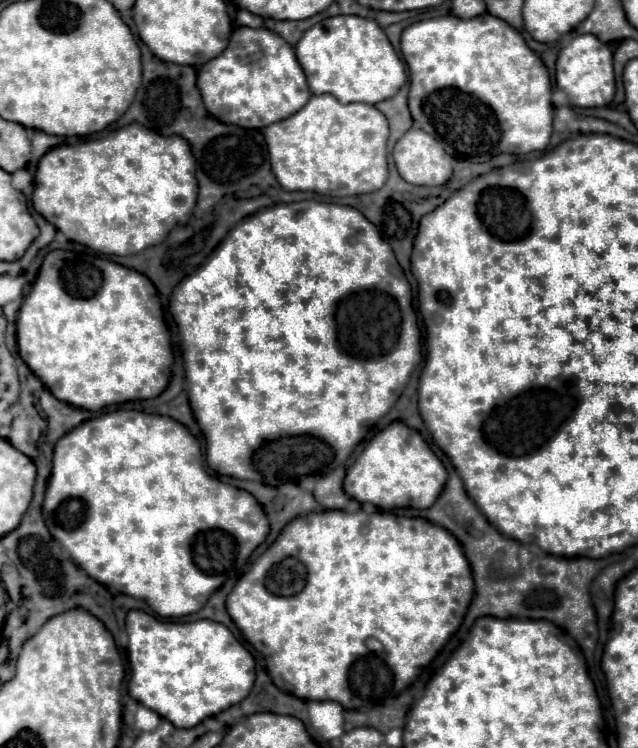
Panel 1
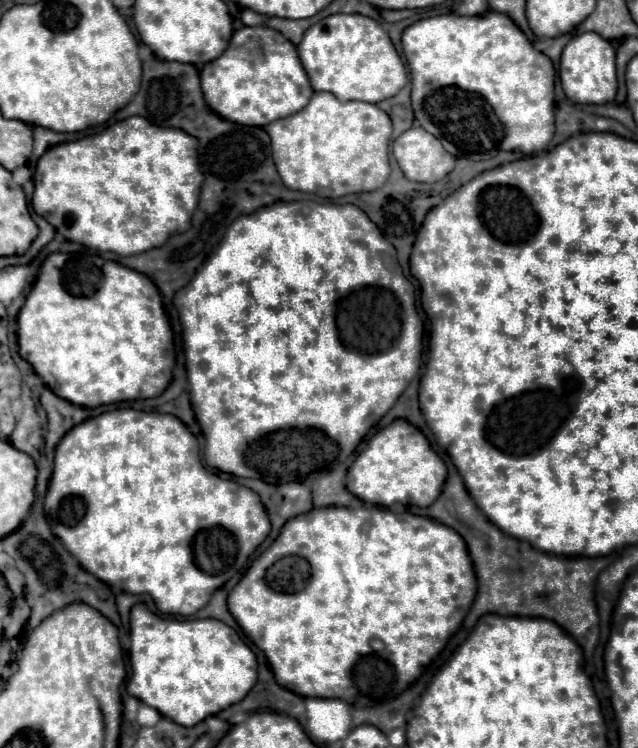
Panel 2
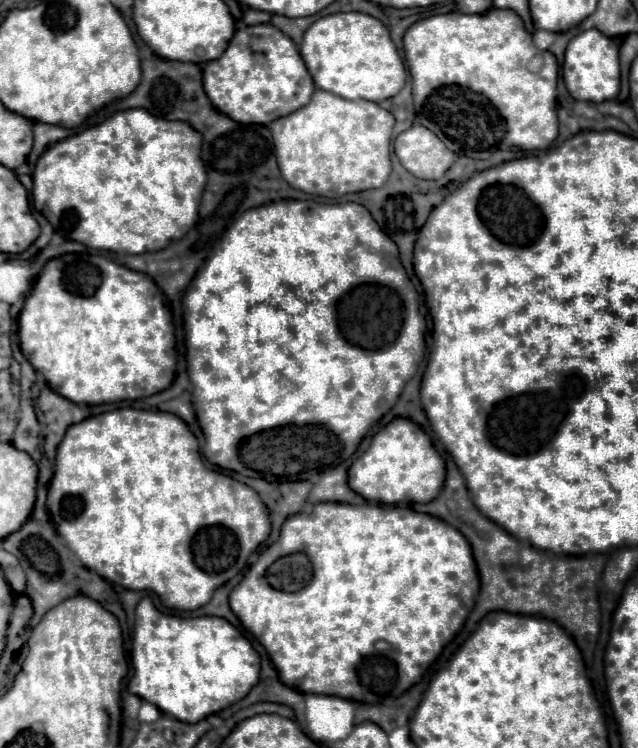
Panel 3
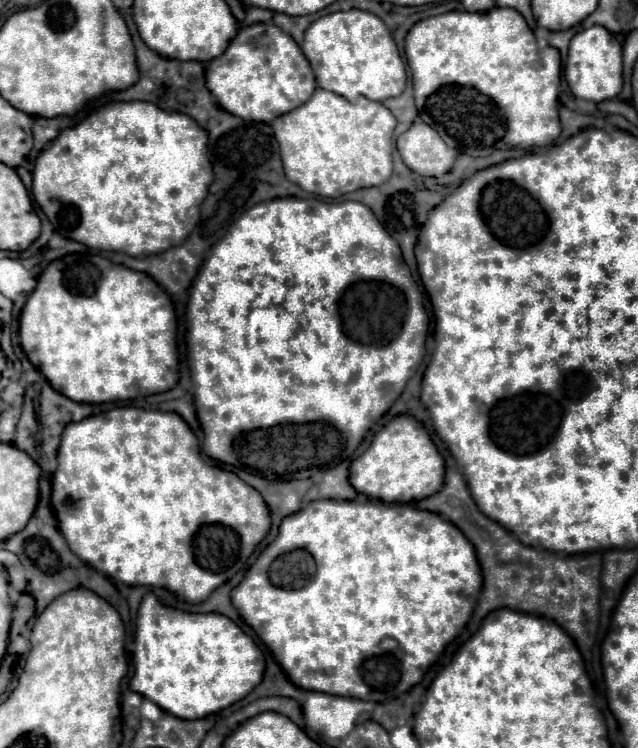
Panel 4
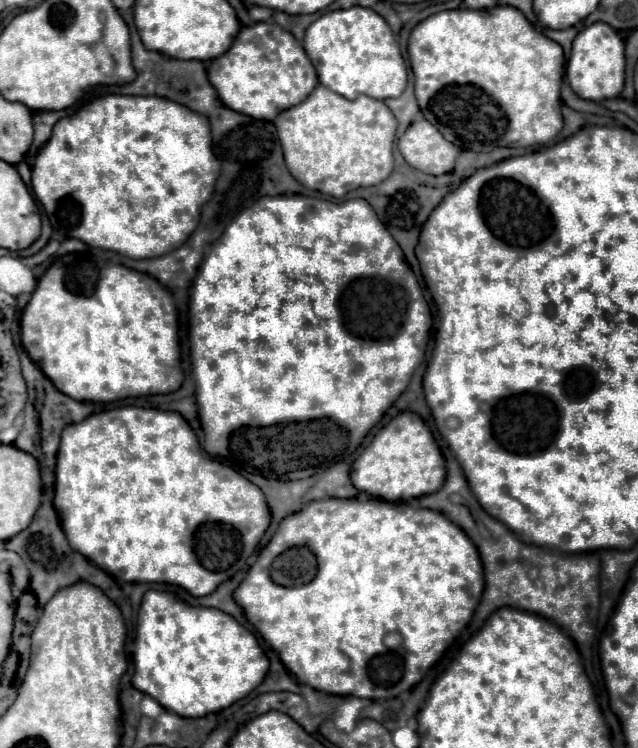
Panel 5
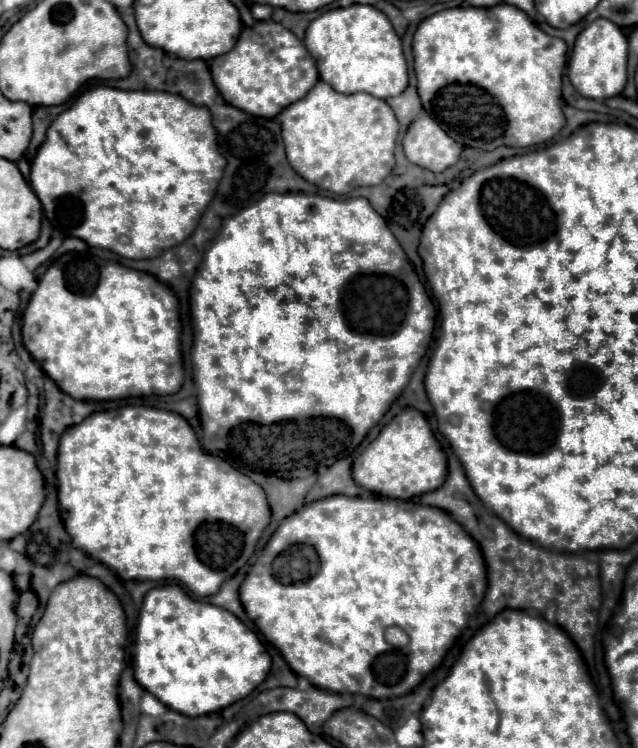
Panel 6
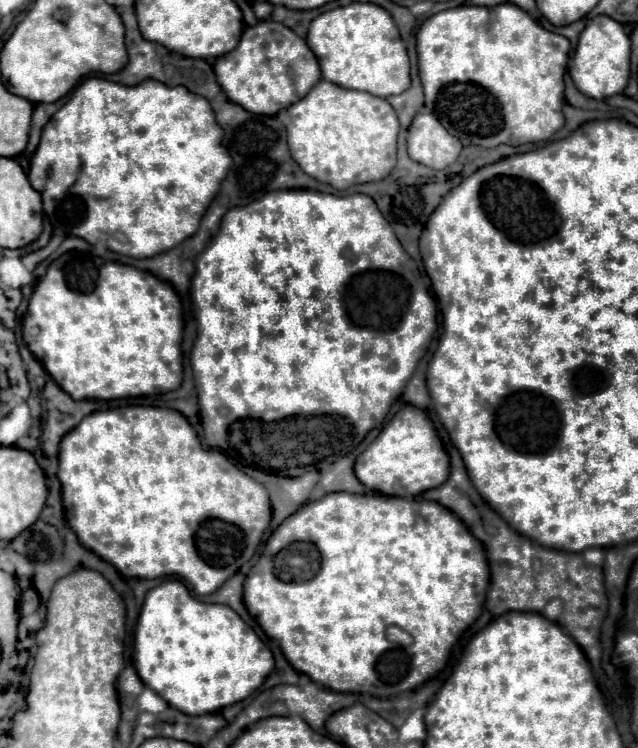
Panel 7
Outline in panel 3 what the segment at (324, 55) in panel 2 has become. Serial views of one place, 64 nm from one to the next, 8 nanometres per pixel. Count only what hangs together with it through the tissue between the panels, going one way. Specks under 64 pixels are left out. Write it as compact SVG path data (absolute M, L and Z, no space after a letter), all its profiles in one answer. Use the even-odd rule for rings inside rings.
M338 12L324 16L316 20L306 32L304 42L300 44L300 54L314 78L314 84L320 90L328 90L340 98L346 100L370 100L370 102L382 102L386 98L396 96L402 86L406 84L406 68L402 58L398 56L398 50L390 38L388 28L376 20L374 16L362 14L362 12Z

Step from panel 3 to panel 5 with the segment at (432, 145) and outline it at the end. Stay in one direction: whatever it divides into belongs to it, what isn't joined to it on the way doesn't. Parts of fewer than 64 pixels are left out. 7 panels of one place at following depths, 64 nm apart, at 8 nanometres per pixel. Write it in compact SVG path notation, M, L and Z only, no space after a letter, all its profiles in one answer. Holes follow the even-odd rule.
M428 120L412 122L398 140L398 150L410 166L434 176L450 172L460 154L460 148L448 142Z

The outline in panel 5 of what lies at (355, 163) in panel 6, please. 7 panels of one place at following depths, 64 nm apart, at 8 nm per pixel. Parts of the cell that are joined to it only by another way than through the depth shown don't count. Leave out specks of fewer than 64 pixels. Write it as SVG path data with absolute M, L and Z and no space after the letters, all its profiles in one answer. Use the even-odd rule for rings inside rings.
M318 84L304 102L280 112L274 124L290 174L322 194L342 198L360 186L376 186L394 168L392 148L398 122L382 100L370 96L348 100Z

